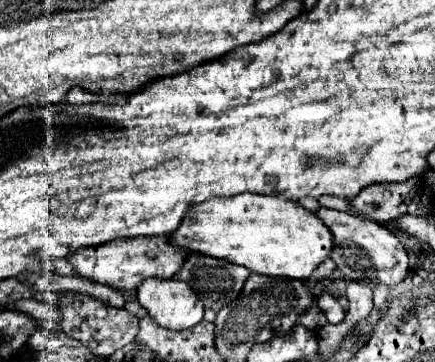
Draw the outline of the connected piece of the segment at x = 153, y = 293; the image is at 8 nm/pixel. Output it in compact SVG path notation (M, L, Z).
M145 279L137 289L137 301L167 329L189 329L203 319L205 311L193 289L177 279Z

